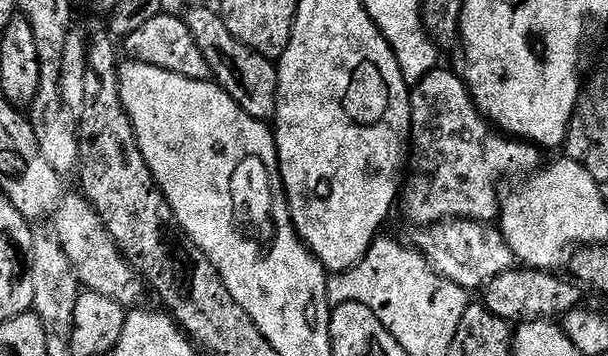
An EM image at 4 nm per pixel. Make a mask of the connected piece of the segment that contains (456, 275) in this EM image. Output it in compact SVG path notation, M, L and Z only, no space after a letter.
M447 220L435 222L429 228L413 231L412 245L444 280L462 286L467 292L481 291L489 286L496 276L515 269L516 259L508 240L504 240L501 229L488 222L467 222L465 220Z

